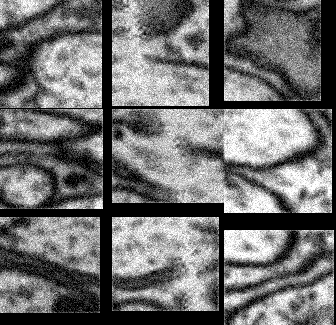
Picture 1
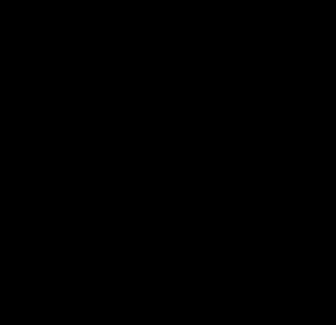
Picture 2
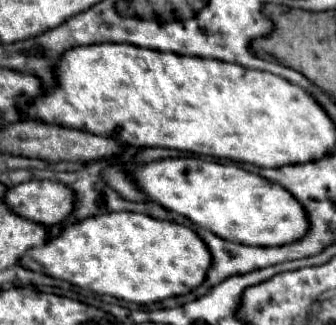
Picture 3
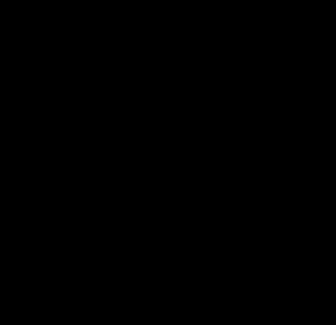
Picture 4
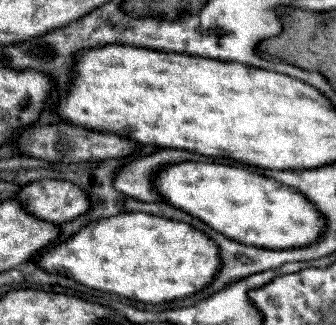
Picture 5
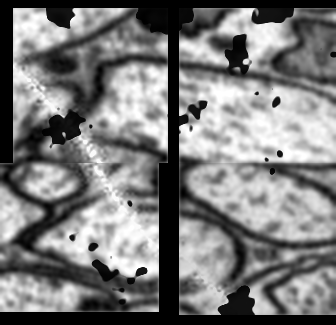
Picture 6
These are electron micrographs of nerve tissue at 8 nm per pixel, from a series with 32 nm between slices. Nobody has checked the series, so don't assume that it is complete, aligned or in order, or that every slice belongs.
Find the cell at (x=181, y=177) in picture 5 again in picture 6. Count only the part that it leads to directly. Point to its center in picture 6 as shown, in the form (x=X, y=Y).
(x=264, y=201)

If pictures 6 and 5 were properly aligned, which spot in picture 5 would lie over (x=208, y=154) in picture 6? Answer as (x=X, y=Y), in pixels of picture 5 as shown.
(x=193, y=141)

